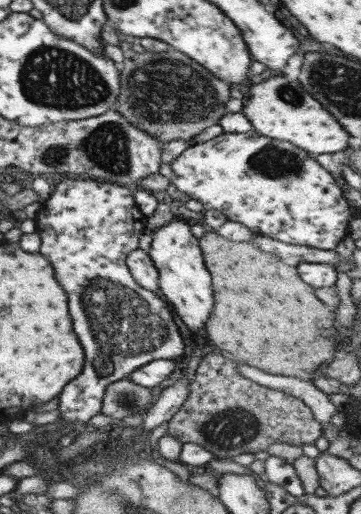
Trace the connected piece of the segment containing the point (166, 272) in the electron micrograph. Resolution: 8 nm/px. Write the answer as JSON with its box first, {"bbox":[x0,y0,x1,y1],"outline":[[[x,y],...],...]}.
{"bbox":[148,215,214,336],"outline":[[[175,215],[171,222],[152,230],[152,243],[148,252],[159,272],[159,294],[170,304],[174,314],[184,323],[192,336],[202,336],[212,310],[214,310],[214,292],[212,278],[204,266],[204,258],[199,239],[192,234],[192,226],[186,219]]]}

